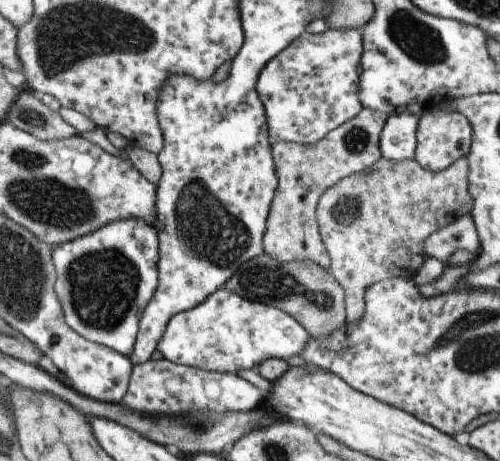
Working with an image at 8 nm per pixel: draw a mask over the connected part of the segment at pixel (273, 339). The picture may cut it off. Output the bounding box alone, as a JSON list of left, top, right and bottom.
[156,287,311,374]

